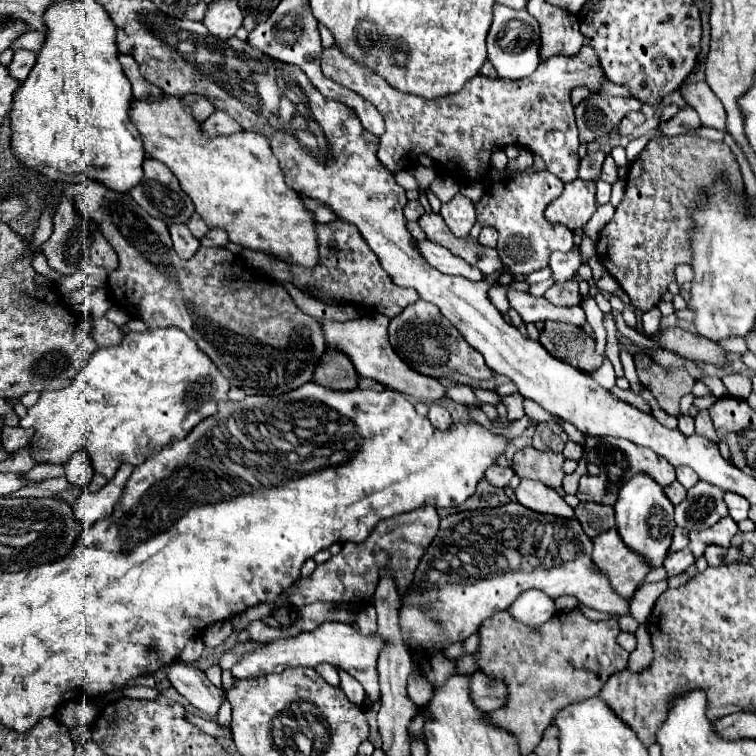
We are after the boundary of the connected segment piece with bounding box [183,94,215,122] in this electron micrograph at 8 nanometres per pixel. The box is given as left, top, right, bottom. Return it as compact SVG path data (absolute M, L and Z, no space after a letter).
M187 94L187 96L183 96L183 100L189 104L189 108L193 110L193 114L195 114L195 118L197 120L207 120L207 116L211 116L213 112L215 112L215 108L213 108L213 104L207 100L207 98L203 98L203 96L195 96L195 94Z

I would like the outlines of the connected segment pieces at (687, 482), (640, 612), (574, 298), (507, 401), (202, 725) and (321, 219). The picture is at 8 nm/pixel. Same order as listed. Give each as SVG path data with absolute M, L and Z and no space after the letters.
M679 466L677 468L677 480L685 486L685 488L691 488L691 486L695 486L697 484L697 476L695 476L695 470L693 468L689 468L689 466Z
M667 580L655 582L655 584L643 584L631 598L629 602L629 614L639 622L645 624L647 618L651 616L651 608L655 604L655 600L663 594L663 590L667 590Z
M567 280L567 284L553 284L543 296L551 300L551 304L559 304L559 306L581 304L579 284L575 280Z
M511 394L511 396L503 396L503 404L507 406L507 418L509 420L519 420L525 416L523 412L523 396L521 394Z
M185 714L185 718L187 718L191 724L195 724L197 728L205 732L205 734L209 734L213 737L220 736L226 739L232 738L231 730L221 728L214 720L204 719L194 714Z
M303 198L303 200L305 200L307 208L313 212L315 220L317 220L319 224L325 224L325 222L335 222L335 220L337 220L335 212L331 212L331 208L327 208L323 202L319 202L319 200L311 200L311 198Z

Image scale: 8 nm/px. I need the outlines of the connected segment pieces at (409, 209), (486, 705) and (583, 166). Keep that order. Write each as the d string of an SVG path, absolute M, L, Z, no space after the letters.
M413 200L413 202L409 202L407 206L405 206L405 218L407 220L419 220L421 216L423 216L423 206L419 204L419 200Z
M479 670L471 676L471 698L479 710L489 714L507 704L507 688L503 680L487 676Z
M591 152L587 154L579 164L579 178L581 180L597 180L601 174L601 164L605 160L603 152Z

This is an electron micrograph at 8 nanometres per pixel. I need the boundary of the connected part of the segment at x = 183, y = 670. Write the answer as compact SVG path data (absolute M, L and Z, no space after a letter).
M173 662L167 666L167 678L173 684L173 688L189 700L191 706L203 710L209 718L217 716L225 692L223 688L213 686L207 680L205 672L201 672L199 668L191 668L183 662Z

